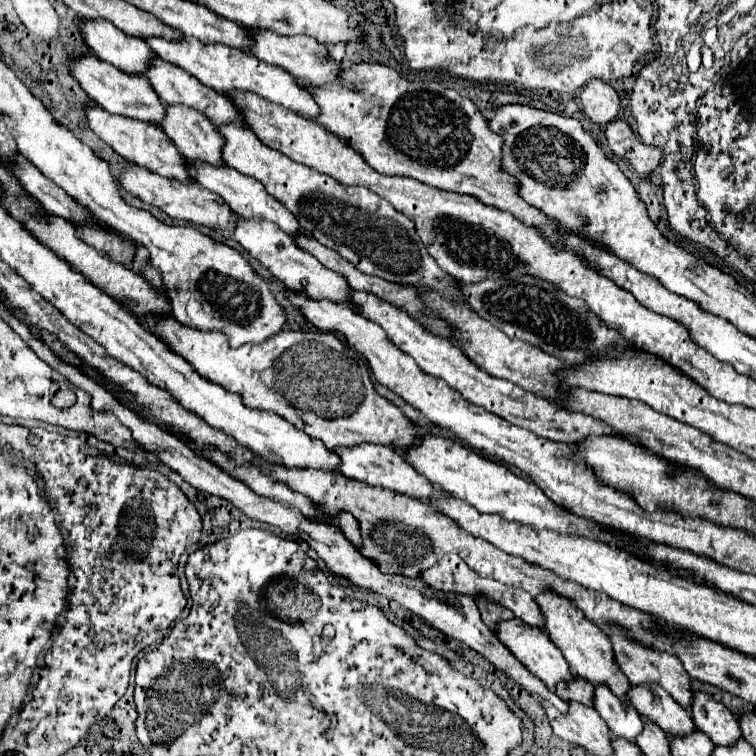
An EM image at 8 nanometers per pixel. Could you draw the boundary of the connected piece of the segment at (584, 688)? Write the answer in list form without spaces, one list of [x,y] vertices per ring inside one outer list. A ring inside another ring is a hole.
[[[575,676],[571,682],[559,684],[555,692],[565,702],[579,702],[579,704],[591,706],[591,700],[593,700],[593,684],[589,684],[589,680],[581,676]]]

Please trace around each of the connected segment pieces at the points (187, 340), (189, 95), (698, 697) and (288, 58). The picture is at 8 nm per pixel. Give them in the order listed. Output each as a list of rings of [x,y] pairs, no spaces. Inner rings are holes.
[[[145,312],[139,318],[139,324],[147,328],[151,334],[155,334],[159,340],[163,340],[171,352],[177,352],[181,358],[185,358],[201,378],[223,386],[227,392],[239,394],[247,408],[279,414],[295,428],[301,428],[307,436],[321,440],[329,450],[337,446],[373,442],[391,446],[403,454],[405,448],[409,448],[409,444],[417,444],[415,424],[405,418],[401,408],[393,406],[389,400],[375,392],[365,360],[357,356],[357,352],[353,352],[351,348],[345,348],[345,342],[333,334],[281,330],[263,342],[247,342],[239,348],[231,348],[229,338],[225,334],[203,332],[185,326],[179,320],[175,320],[173,314],[159,316],[153,312]]]
[[[151,58],[143,76],[149,80],[149,84],[157,92],[157,96],[167,104],[185,104],[189,108],[195,108],[197,112],[205,114],[215,126],[217,124],[241,122],[241,116],[237,114],[237,108],[233,108],[229,104],[229,98],[225,94],[219,94],[219,92],[203,86],[195,76],[189,76],[189,72],[185,72],[183,68],[177,68],[175,64],[169,64],[161,58]]]
[[[693,690],[691,716],[695,726],[705,732],[717,746],[729,746],[741,738],[741,730],[735,716],[727,710],[723,702],[713,700],[705,692]]]
[[[249,30],[253,36],[253,46],[251,46],[251,56],[267,62],[267,64],[275,64],[279,68],[283,68],[285,72],[289,72],[291,76],[295,76],[301,82],[309,82],[309,84],[329,84],[329,82],[337,82],[337,74],[341,64],[331,60],[327,54],[327,48],[323,44],[317,44],[313,38],[309,36],[277,36],[273,32],[267,30]]]

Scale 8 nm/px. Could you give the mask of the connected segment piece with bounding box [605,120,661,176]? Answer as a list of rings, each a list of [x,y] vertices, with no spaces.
[[[615,120],[605,130],[609,148],[615,156],[625,158],[641,174],[649,176],[661,162],[661,150],[643,144],[625,120]]]

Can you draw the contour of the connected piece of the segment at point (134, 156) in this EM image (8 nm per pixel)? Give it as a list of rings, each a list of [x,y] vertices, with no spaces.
[[[93,102],[85,106],[85,116],[87,116],[89,128],[105,144],[109,144],[119,156],[123,156],[127,162],[149,168],[161,176],[169,176],[169,178],[177,178],[177,180],[189,180],[189,176],[185,176],[185,168],[181,168],[181,160],[185,160],[185,158],[181,156],[181,152],[177,152],[177,148],[171,144],[171,140],[153,124],[141,122],[135,118],[127,118],[127,116],[119,116],[119,114],[109,114]]]

